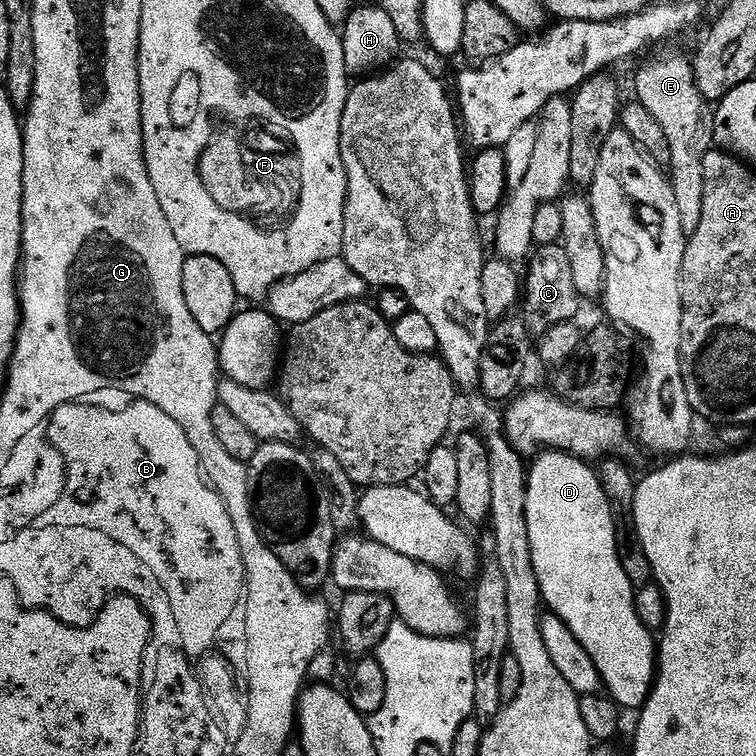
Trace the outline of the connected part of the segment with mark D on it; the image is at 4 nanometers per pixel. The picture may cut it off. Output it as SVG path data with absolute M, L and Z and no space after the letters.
M541 451L531 461L528 470L526 522L530 526L530 550L534 554L534 574L538 574L540 599L546 605L547 611L552 612L558 618L562 618L562 622L566 622L570 634L574 634L574 638L578 638L578 642L582 642L586 654L590 654L590 658L594 658L594 666L598 666L598 674L600 675L603 691L611 696L614 703L620 705L621 709L624 710L628 710L628 708L633 708L633 710L643 708L649 694L652 692L652 685L656 682L658 640L654 633L642 622L642 618L638 618L636 592L633 589L630 578L626 578L626 570L622 570L622 562L620 561L618 546L616 545L616 517L612 515L610 502L602 490L600 479L596 476L595 467L591 463L579 460L577 456L569 456L566 452Z

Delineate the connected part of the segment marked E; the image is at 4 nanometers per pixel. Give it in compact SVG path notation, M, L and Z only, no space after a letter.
M656 56L648 60L636 72L635 99L662 126L670 144L670 179L674 190L674 202L678 202L678 218L682 218L682 230L691 234L698 230L702 218L702 158L714 148L713 105L698 90L694 82L691 59L684 56Z

